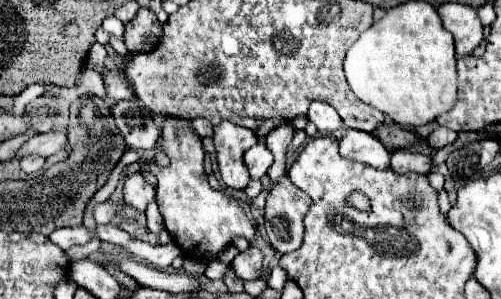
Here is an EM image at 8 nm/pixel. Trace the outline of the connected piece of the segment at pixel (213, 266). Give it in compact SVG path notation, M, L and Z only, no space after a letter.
M211 260L211 262L207 264L205 276L207 276L209 280L221 280L221 278L225 276L225 272L227 272L227 264L225 264L225 262L221 262L221 260Z

